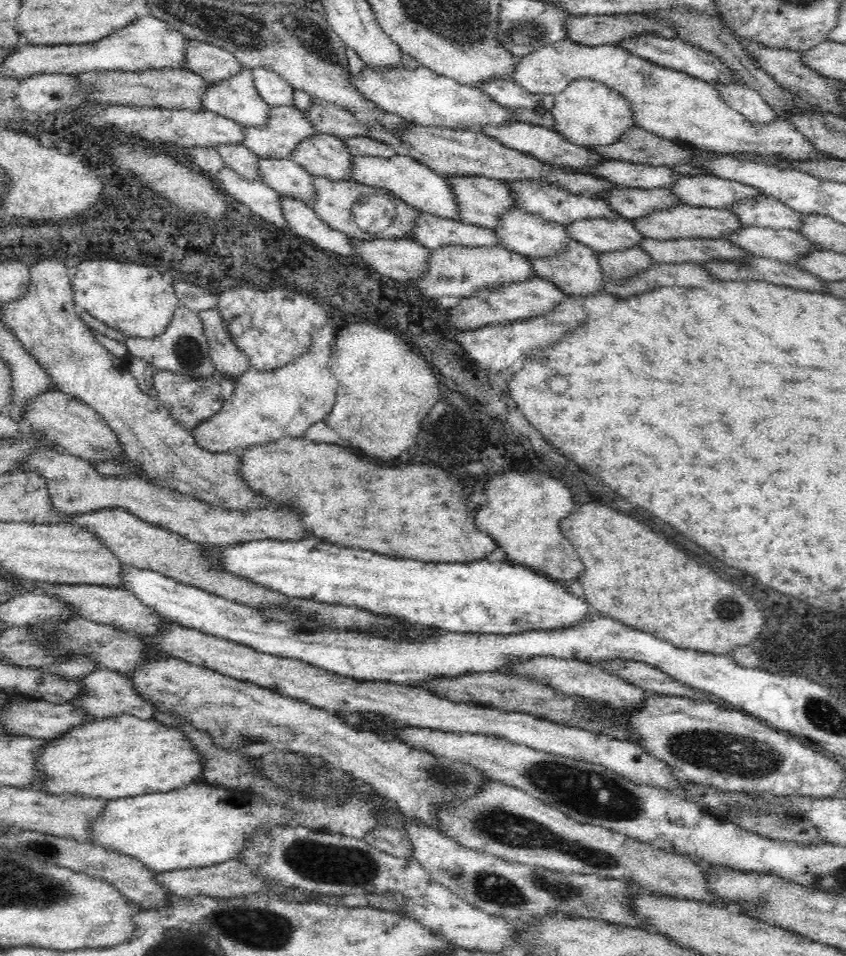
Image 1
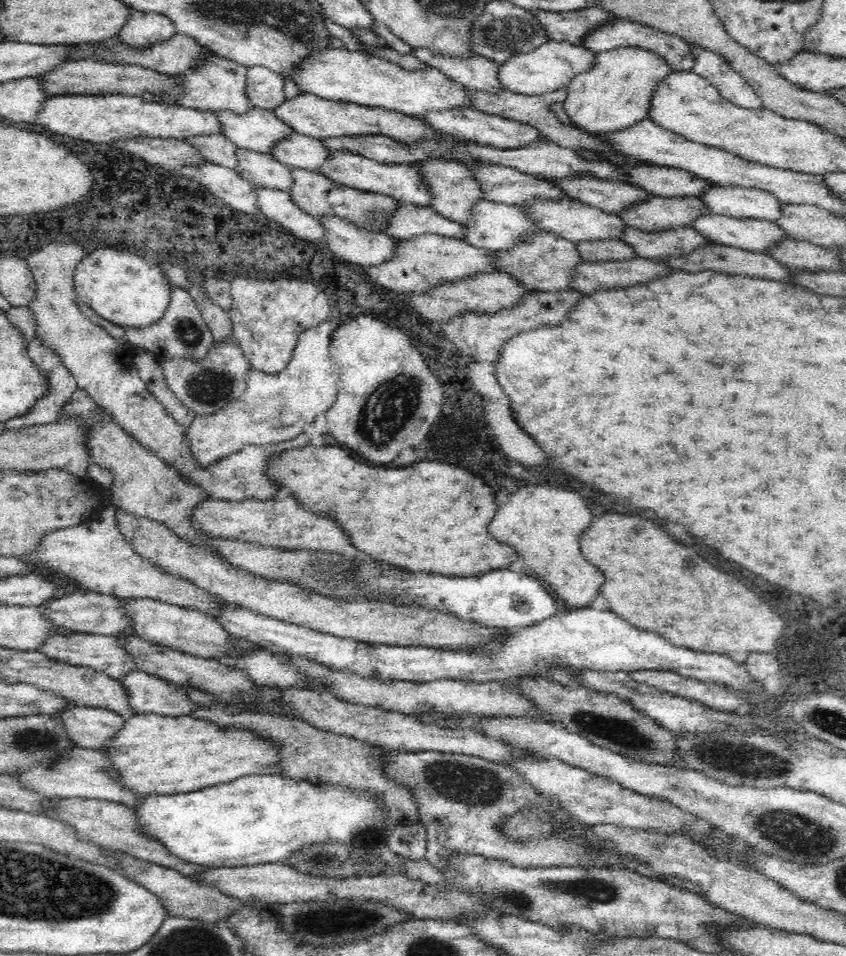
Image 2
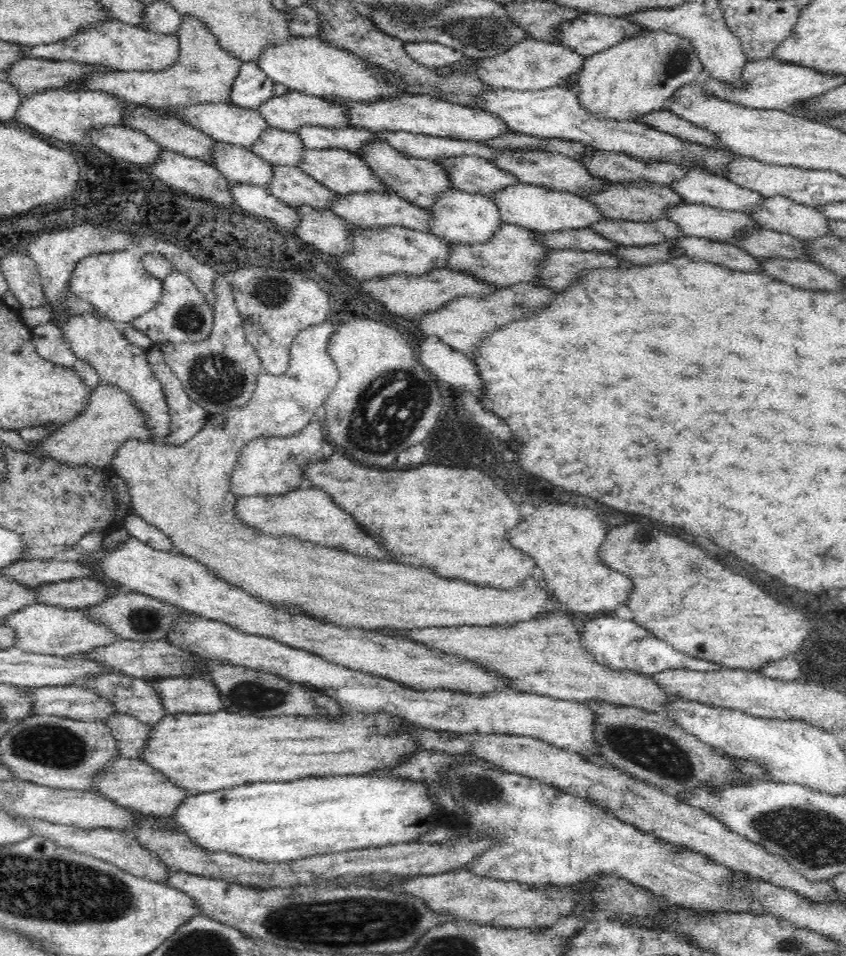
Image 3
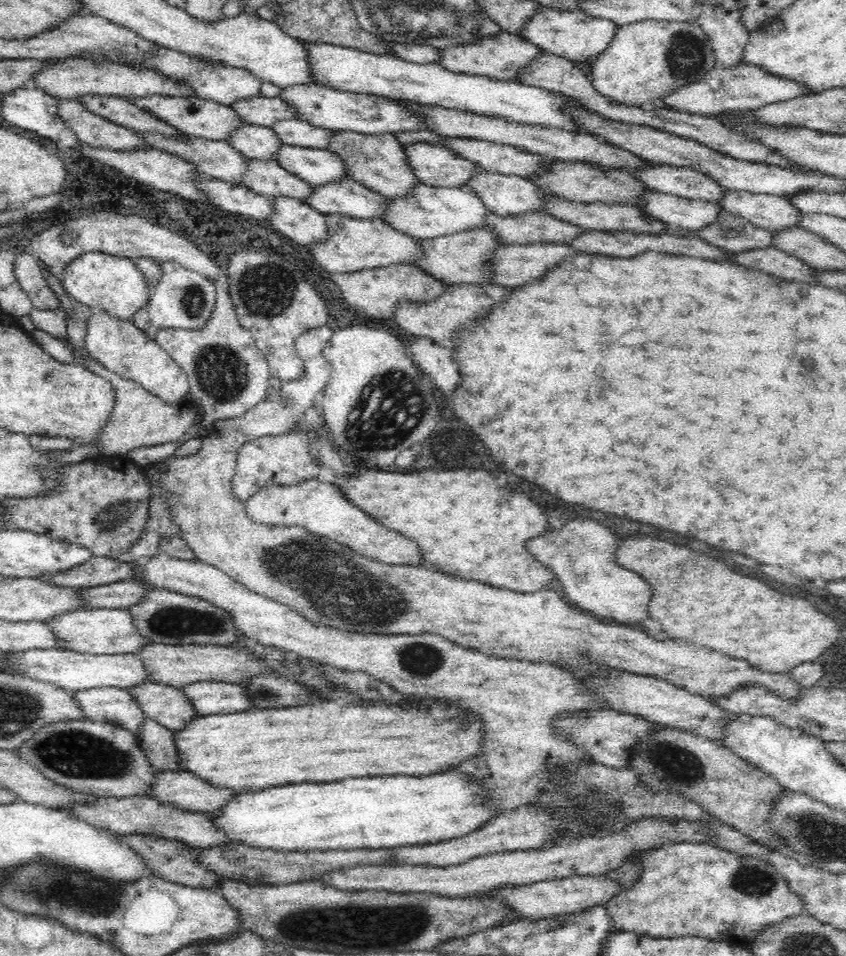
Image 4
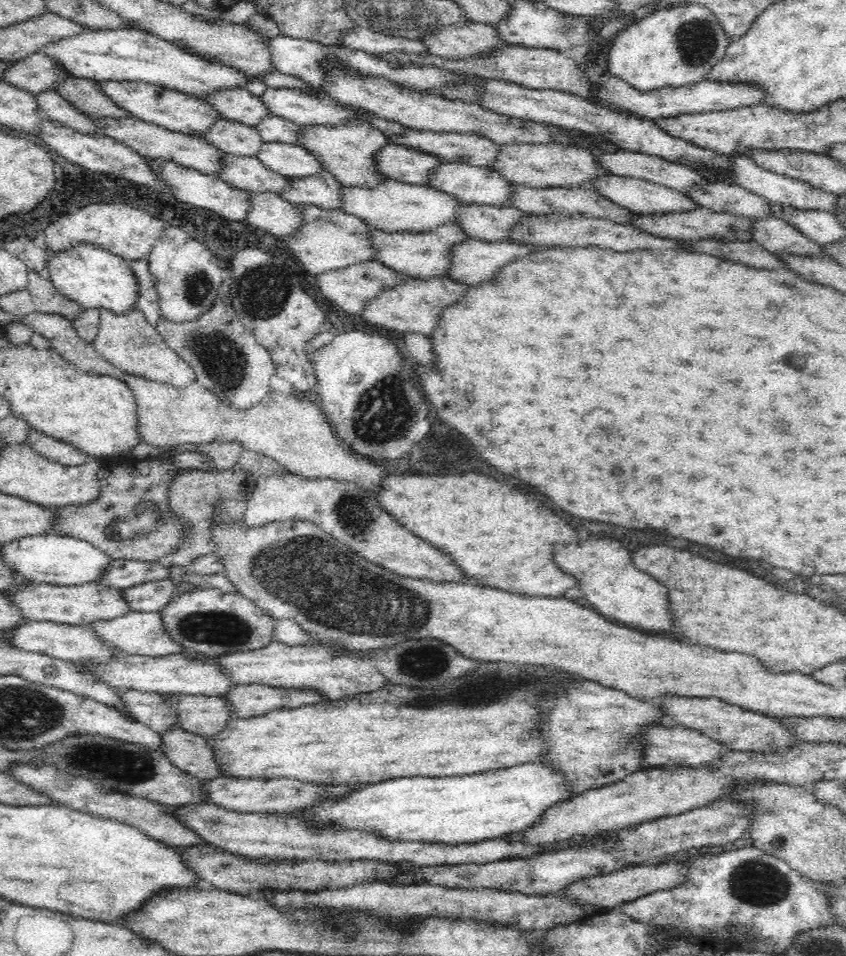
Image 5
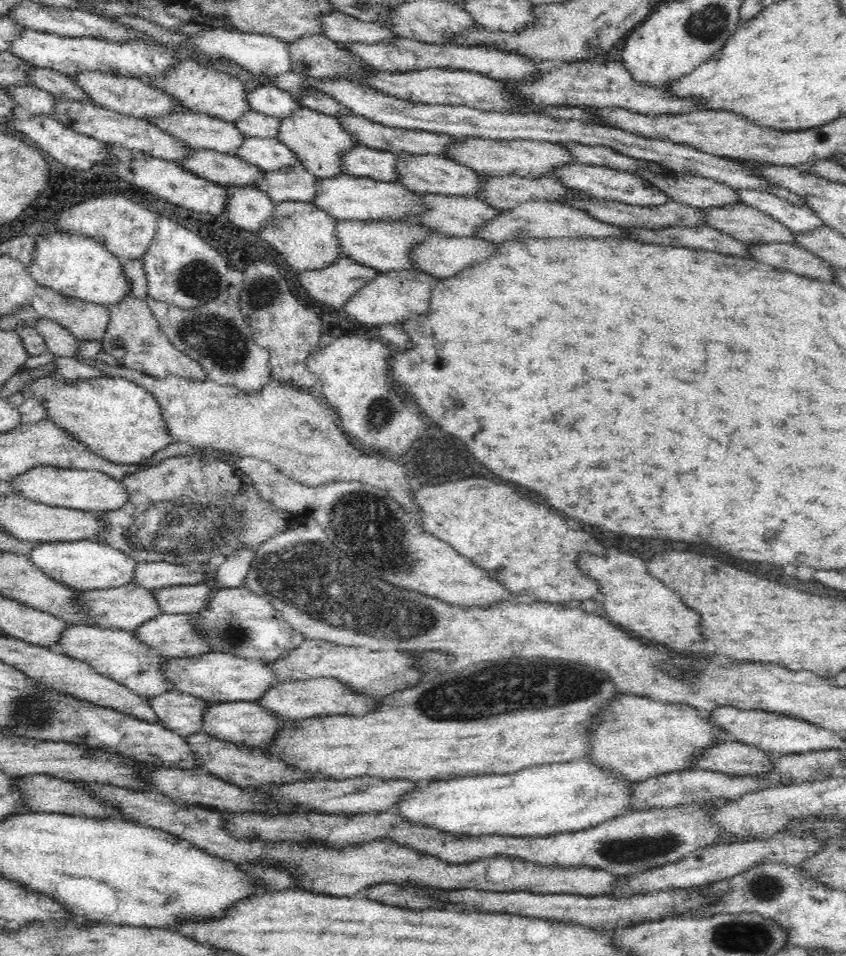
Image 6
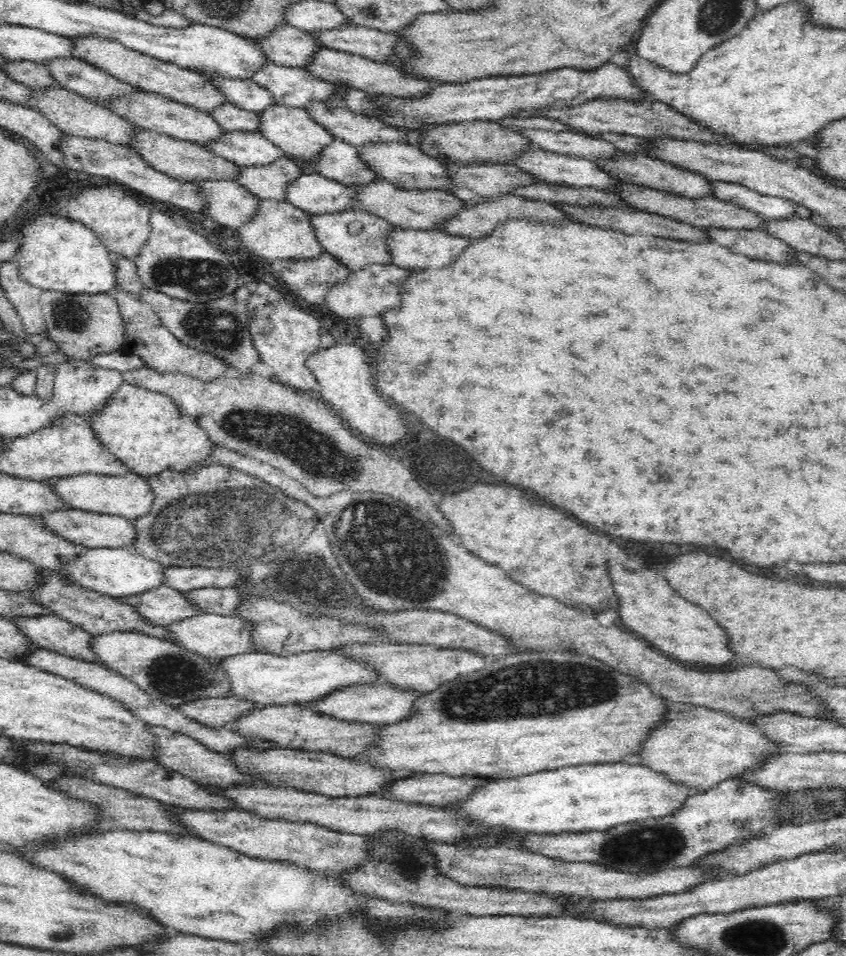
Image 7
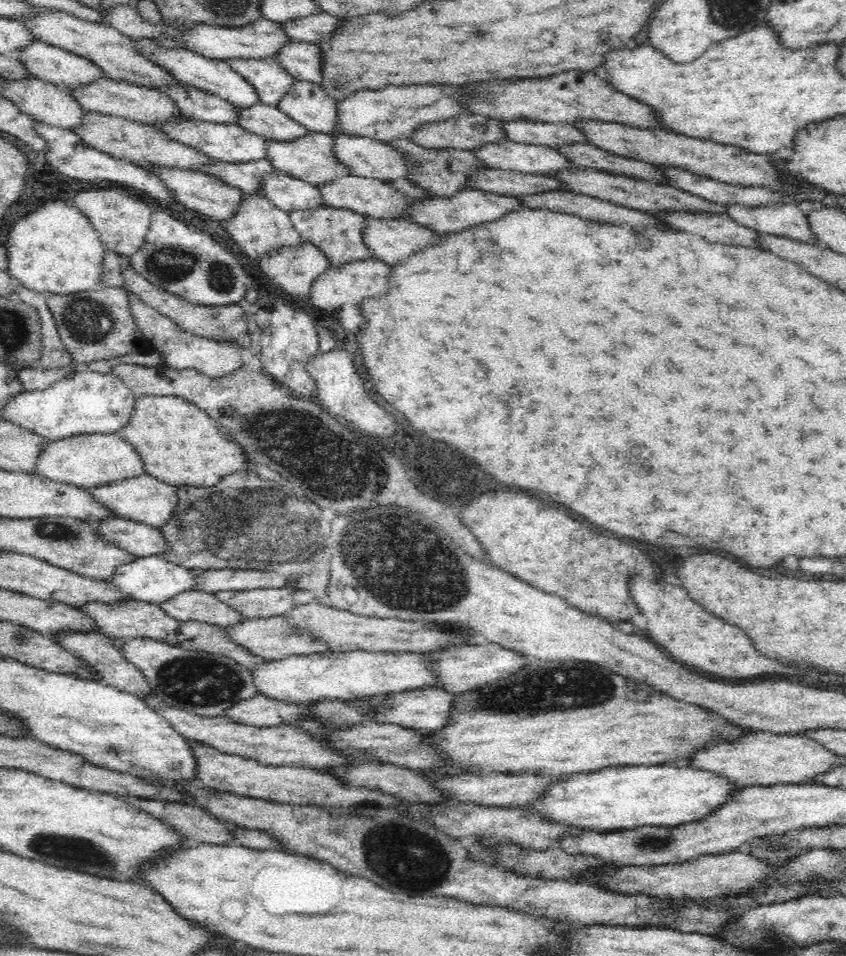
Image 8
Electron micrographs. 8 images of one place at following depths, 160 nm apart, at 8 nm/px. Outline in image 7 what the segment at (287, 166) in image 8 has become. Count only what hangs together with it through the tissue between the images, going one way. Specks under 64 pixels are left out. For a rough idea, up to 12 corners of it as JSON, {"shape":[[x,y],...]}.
{"shape":[[334,137],[313,161],[302,175],[353,186],[378,180],[357,147]]}

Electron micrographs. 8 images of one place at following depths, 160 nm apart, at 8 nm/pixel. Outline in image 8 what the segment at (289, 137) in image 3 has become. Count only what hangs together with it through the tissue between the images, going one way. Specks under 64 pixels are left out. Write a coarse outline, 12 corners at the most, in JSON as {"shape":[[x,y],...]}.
{"shape":[[100,77],[68,88],[82,110],[139,123],[182,116],[150,86]]}

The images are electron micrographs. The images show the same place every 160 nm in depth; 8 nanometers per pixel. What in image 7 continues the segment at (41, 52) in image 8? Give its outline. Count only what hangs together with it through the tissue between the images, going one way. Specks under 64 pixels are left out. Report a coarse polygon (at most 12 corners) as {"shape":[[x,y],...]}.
{"shape":[[81,58],[40,63],[58,86],[103,105],[138,91]]}

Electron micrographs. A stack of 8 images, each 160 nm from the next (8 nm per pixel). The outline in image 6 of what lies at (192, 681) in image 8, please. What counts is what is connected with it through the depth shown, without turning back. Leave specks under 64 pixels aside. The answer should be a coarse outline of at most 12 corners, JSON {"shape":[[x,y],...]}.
{"shape":[[69,625],[56,651],[144,697],[177,692],[134,631]]}

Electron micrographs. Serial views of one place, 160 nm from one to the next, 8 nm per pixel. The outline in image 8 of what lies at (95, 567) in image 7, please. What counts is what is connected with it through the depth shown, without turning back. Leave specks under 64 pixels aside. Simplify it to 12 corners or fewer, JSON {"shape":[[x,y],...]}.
{"shape":[[137,557],[114,574],[124,593],[158,605],[198,586],[200,569]]}

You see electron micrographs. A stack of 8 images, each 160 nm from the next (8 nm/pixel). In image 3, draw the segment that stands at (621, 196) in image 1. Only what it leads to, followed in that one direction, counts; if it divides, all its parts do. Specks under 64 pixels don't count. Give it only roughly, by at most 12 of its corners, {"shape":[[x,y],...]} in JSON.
{"shape":[[504,151],[490,161],[520,182],[580,194],[607,182],[556,151]]}

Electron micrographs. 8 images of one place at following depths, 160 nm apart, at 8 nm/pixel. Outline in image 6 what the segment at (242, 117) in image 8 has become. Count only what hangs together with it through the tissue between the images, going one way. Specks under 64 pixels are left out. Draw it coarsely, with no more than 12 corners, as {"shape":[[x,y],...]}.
{"shape":[[304,106],[280,119],[276,139],[306,171],[342,174],[358,145],[336,115]]}

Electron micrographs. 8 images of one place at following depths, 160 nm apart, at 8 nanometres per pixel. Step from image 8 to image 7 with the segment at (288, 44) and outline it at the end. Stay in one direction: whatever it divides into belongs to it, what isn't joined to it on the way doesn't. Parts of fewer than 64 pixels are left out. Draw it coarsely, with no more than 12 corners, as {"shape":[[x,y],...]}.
{"shape":[[318,47],[303,68],[370,94],[426,94],[437,85],[389,63]]}

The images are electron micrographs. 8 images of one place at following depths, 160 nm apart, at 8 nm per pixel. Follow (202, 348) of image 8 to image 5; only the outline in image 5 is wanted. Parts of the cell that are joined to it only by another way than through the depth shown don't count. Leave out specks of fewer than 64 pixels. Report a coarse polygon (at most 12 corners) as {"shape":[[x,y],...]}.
{"shape":[[135,306],[101,309],[92,343],[128,374],[190,386],[192,367]]}

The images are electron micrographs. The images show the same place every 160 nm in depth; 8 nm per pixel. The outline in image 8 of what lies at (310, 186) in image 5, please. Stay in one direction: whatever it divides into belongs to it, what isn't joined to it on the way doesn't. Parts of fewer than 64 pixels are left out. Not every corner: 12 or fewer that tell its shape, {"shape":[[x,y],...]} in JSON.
{"shape":[[266,158],[244,162],[214,159],[197,172],[237,186],[259,190],[261,176],[274,172]]}

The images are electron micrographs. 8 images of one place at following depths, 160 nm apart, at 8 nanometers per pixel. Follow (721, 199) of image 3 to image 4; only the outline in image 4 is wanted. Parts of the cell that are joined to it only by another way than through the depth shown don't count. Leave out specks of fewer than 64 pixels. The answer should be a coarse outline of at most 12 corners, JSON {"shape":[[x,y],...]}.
{"shape":[[648,163],[627,172],[652,191],[716,203],[726,192],[693,169]]}

